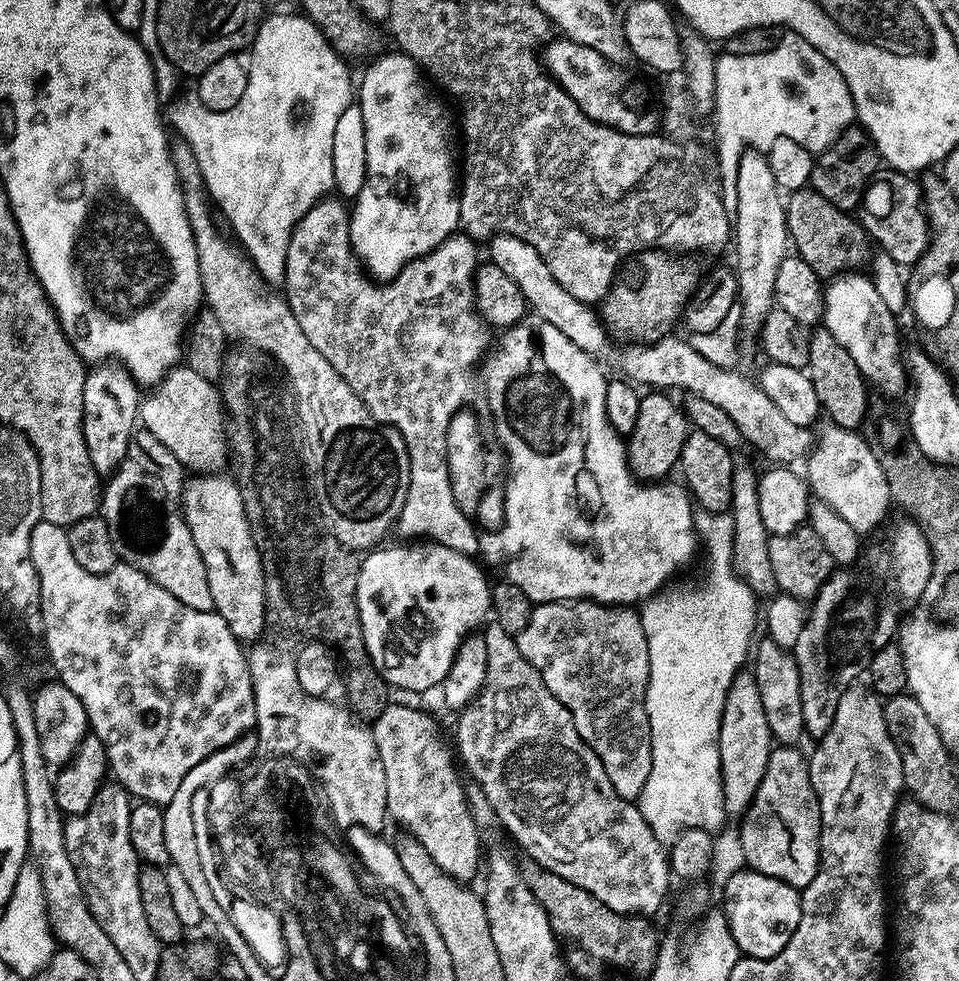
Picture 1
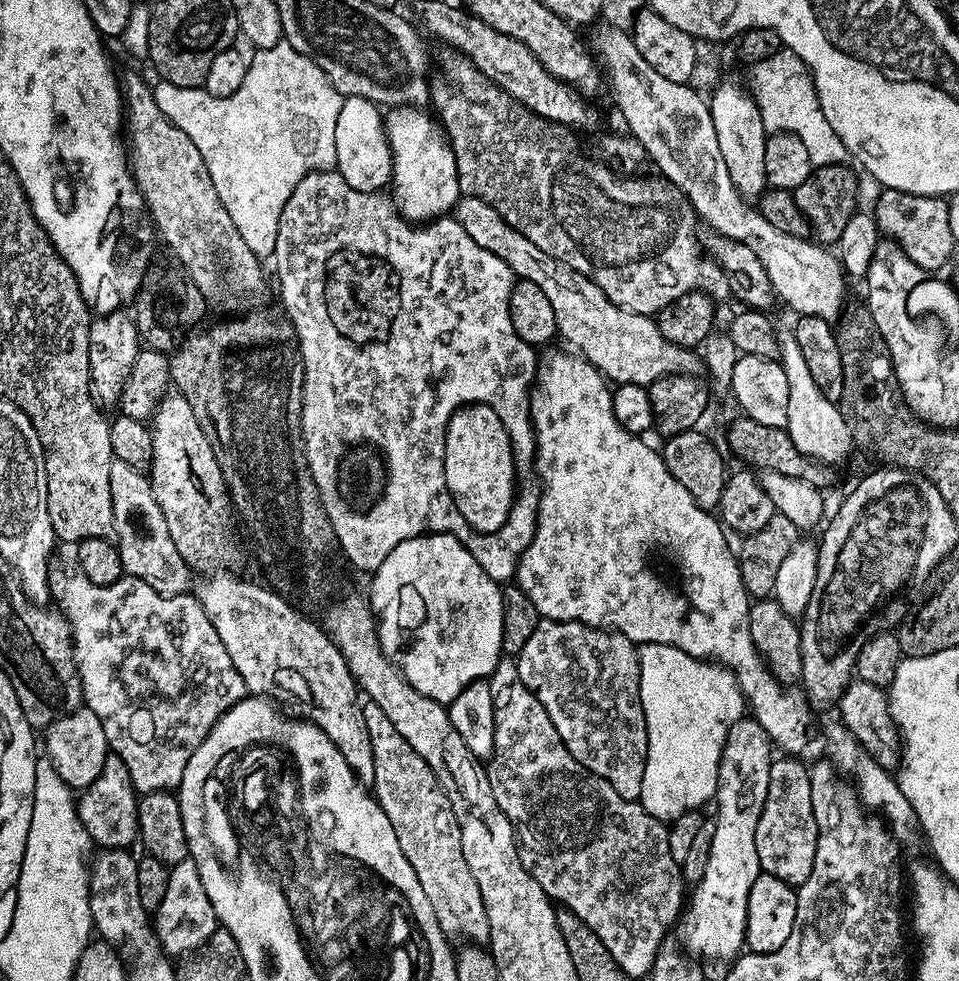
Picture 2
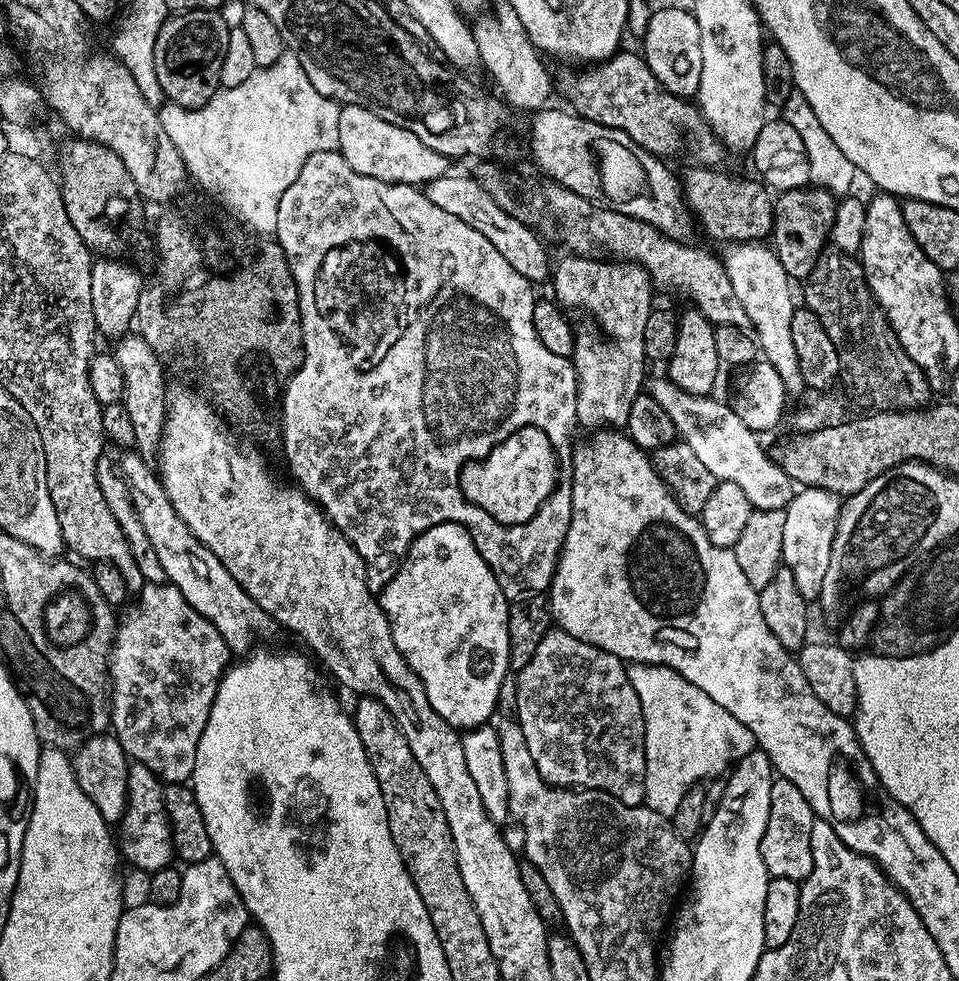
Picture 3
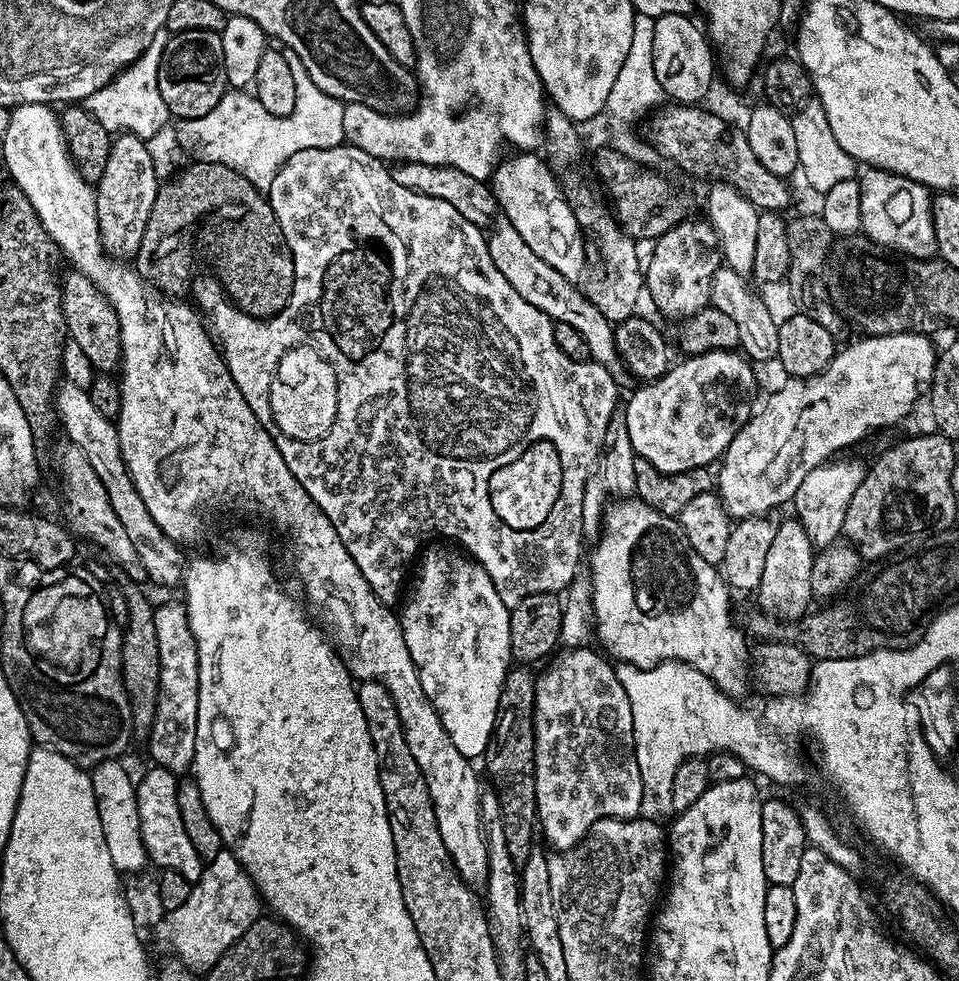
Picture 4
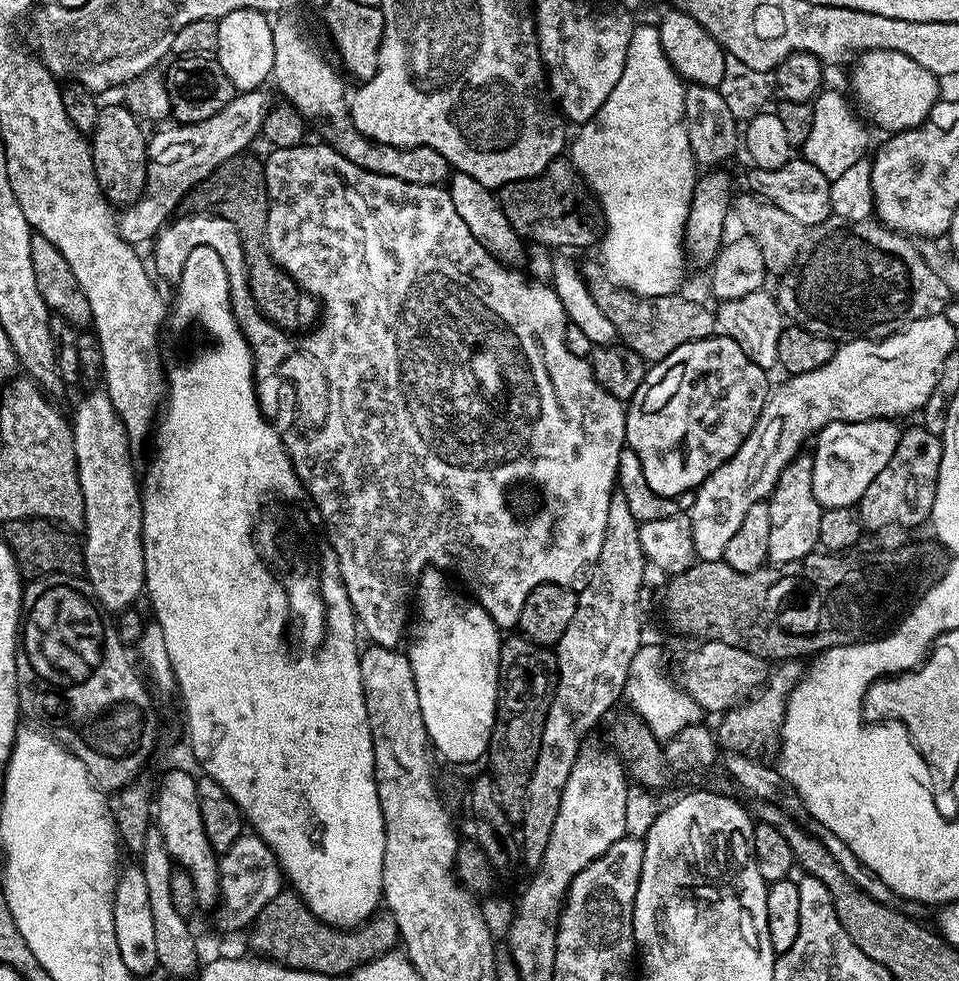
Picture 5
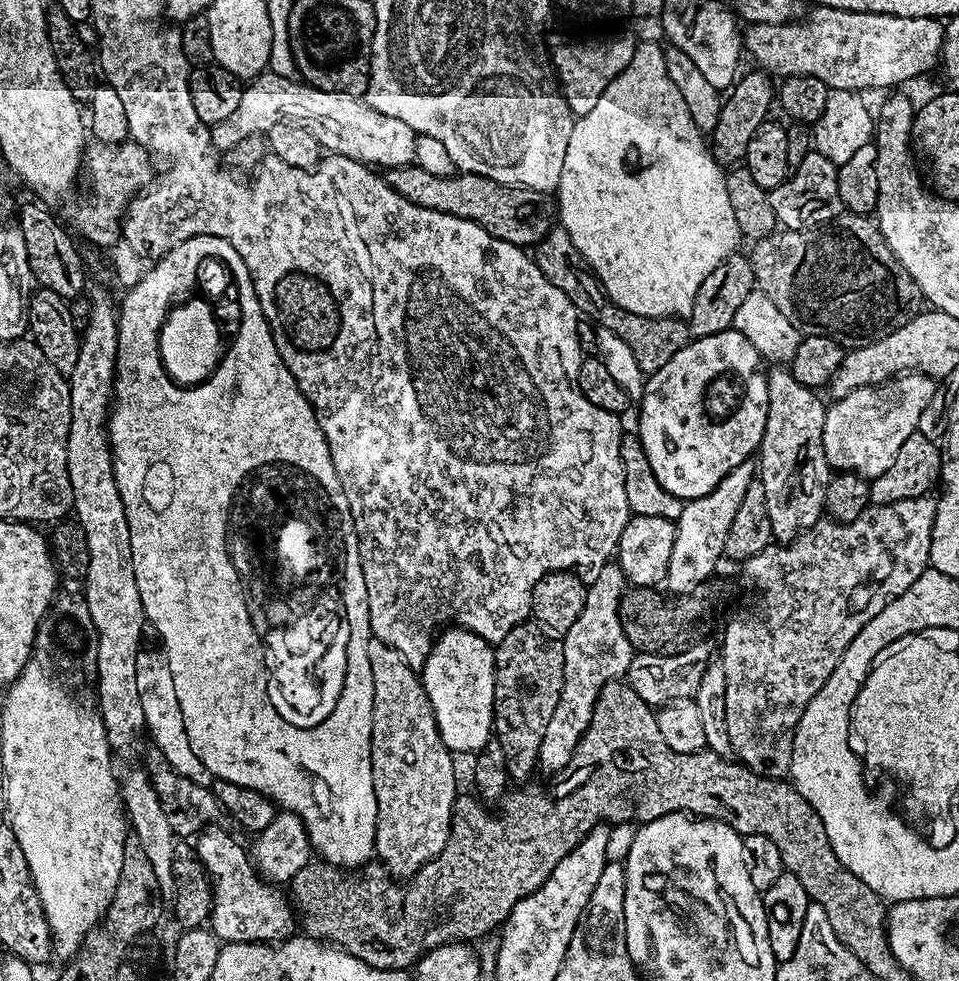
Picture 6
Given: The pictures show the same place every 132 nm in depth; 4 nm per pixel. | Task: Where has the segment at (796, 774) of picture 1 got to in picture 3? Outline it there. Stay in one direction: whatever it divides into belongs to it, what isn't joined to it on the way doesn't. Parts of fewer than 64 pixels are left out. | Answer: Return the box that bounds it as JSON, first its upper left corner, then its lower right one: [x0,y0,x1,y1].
[760,779,818,882]

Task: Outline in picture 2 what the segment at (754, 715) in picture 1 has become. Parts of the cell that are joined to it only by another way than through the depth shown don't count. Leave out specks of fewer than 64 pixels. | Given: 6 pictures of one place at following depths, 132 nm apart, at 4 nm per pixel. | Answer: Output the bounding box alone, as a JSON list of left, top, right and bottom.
[678,718,774,962]

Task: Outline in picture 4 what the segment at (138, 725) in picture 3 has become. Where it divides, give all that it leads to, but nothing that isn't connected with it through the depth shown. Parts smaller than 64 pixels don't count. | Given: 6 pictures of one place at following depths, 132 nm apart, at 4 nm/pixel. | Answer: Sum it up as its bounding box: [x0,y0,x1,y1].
[146,603,198,774]

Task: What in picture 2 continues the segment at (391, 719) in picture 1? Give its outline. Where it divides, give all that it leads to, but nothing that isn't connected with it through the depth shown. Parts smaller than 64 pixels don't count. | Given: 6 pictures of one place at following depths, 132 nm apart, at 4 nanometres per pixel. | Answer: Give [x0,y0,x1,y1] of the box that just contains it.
[363,702,490,941]

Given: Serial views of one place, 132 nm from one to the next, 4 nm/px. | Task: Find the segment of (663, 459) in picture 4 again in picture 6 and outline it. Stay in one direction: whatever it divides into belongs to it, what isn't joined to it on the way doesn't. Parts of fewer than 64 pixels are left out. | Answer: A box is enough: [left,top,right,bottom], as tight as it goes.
[638,330,768,502]

